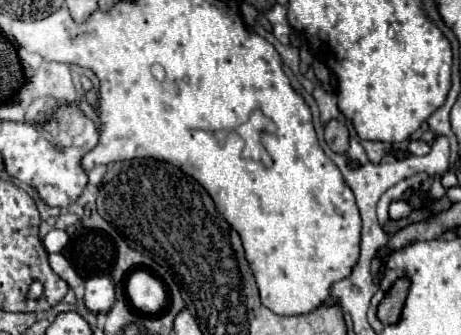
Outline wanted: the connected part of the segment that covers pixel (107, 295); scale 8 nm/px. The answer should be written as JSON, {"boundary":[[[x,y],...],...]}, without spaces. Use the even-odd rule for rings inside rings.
{"boundary":[[[107,276],[85,278],[85,304],[93,312],[109,312],[115,302],[115,288]]]}

